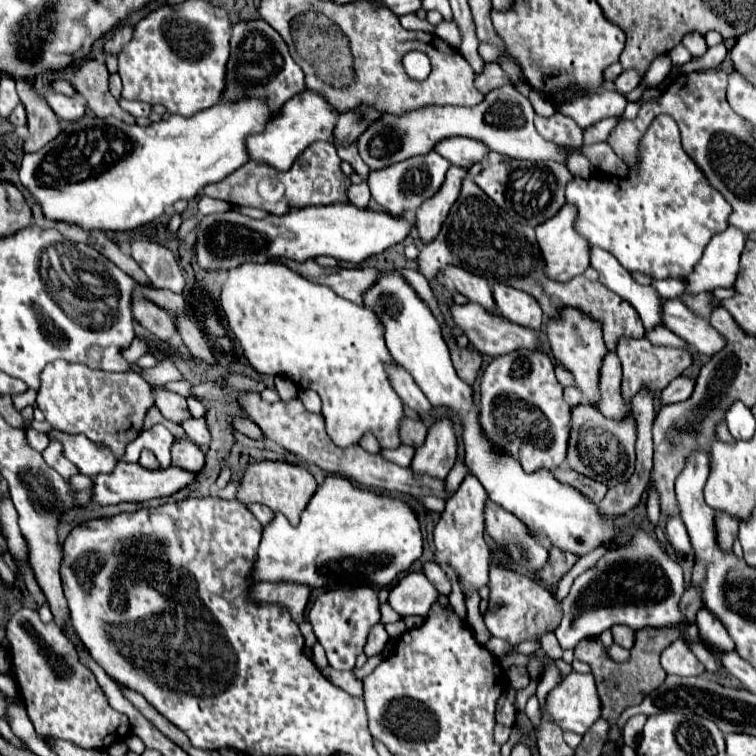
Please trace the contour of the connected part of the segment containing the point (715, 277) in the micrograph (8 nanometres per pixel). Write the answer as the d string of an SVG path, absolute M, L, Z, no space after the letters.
M727 228L715 234L705 248L701 262L685 278L687 294L711 292L715 288L733 287L739 272L739 258L745 246L745 234L737 228Z

